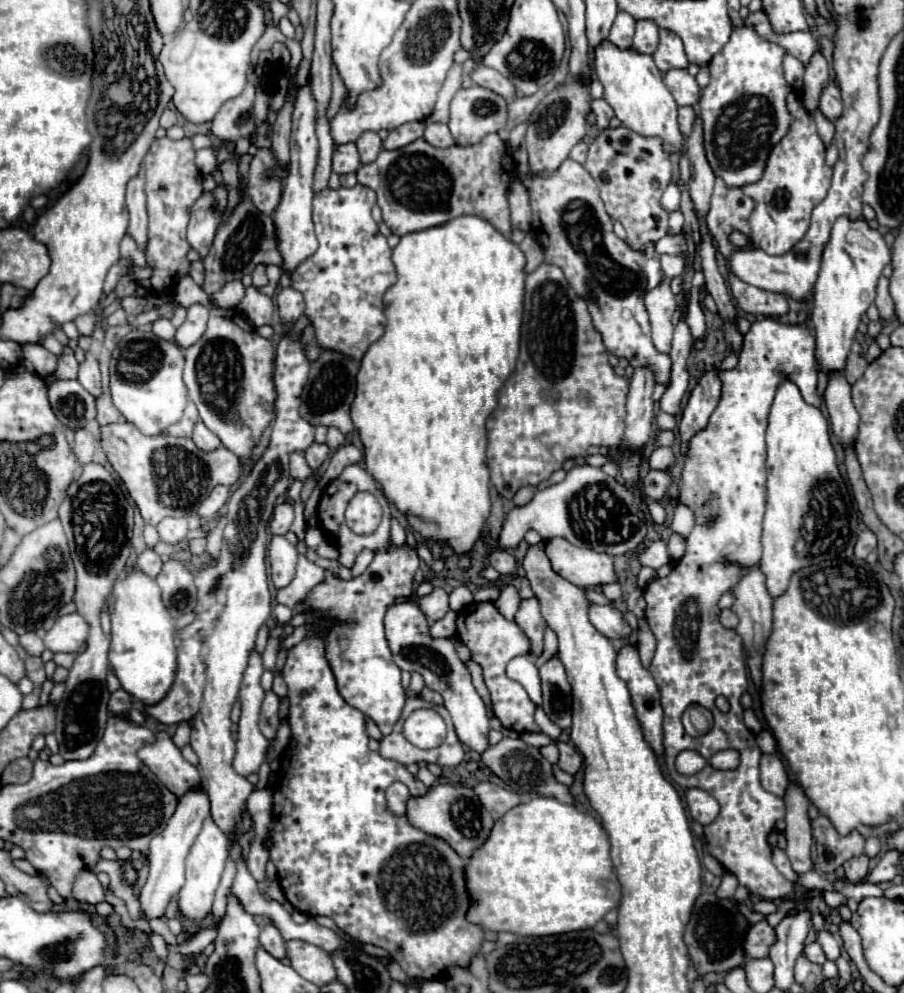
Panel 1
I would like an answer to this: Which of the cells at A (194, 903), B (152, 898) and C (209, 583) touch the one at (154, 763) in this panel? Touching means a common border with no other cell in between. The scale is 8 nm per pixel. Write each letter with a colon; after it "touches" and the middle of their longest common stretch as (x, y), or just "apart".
A: apart
B: touches (190, 790)
C: touches (201, 776)

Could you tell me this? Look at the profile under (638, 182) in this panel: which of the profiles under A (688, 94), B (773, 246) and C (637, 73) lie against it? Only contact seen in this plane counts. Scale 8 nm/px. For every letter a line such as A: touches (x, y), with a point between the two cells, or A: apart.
A: apart
B: apart
C: touches (648, 136)

